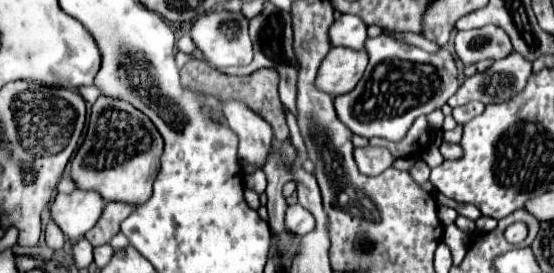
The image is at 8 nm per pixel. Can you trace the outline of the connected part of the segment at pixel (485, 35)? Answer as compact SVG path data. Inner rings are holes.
M487 25L481 29L459 31L455 37L455 53L465 65L473 65L485 59L505 59L513 53L513 45L509 45L509 35L501 27Z

